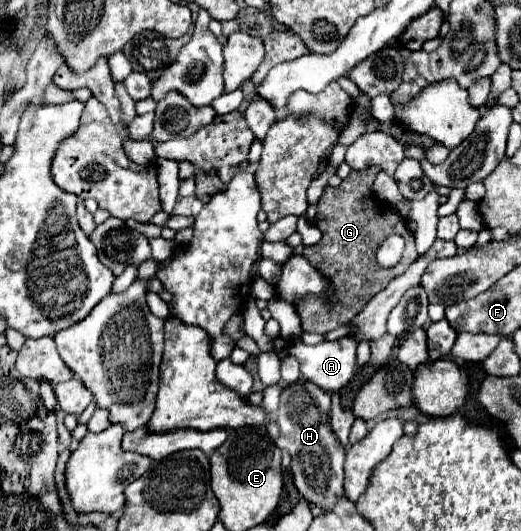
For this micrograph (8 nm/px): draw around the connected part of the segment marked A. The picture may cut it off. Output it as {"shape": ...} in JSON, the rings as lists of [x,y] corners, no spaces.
{"shape":[[[351,337],[323,341],[319,345],[297,341],[291,345],[291,355],[299,359],[301,373],[307,381],[325,393],[337,393],[347,387],[355,375],[355,349],[357,341]]]}

